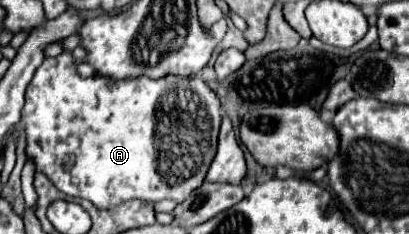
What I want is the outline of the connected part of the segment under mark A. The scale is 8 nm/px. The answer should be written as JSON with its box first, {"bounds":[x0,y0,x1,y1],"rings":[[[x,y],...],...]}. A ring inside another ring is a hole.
{"bounds":[21,51,223,209],"rings":[[[63,51],[61,55],[57,55],[57,57],[47,57],[45,61],[43,61],[43,65],[35,71],[35,75],[33,75],[33,79],[31,79],[31,83],[27,85],[27,95],[25,95],[25,107],[23,107],[23,113],[21,113],[21,119],[23,119],[23,123],[25,123],[25,137],[27,137],[27,147],[25,147],[25,153],[27,153],[27,159],[31,159],[33,163],[35,163],[35,171],[39,171],[39,173],[45,173],[49,179],[51,179],[51,183],[55,183],[55,187],[59,189],[59,191],[63,191],[65,195],[71,195],[71,197],[79,197],[79,199],[89,199],[95,207],[99,207],[99,209],[111,209],[111,207],[117,207],[119,203],[125,203],[125,201],[131,201],[131,199],[141,199],[141,201],[151,201],[151,203],[155,203],[155,201],[161,201],[161,199],[175,199],[177,203],[181,203],[181,201],[185,201],[187,199],[187,195],[191,193],[191,191],[195,191],[195,187],[199,187],[201,183],[203,183],[203,179],[205,179],[205,173],[207,173],[207,169],[209,169],[209,165],[211,165],[211,161],[213,161],[213,157],[215,157],[215,153],[217,153],[217,135],[219,135],[219,125],[221,125],[221,117],[223,117],[223,113],[221,113],[221,105],[219,105],[219,99],[217,99],[217,95],[207,87],[207,83],[203,81],[203,79],[199,79],[199,77],[163,77],[163,79],[121,79],[121,81],[113,81],[113,79],[107,79],[107,77],[103,77],[103,75],[93,75],[93,77],[89,77],[89,79],[83,79],[79,73],[77,73],[77,63],[75,63],[75,59],[73,59],[73,53],[71,51]],[[177,85],[193,85],[193,95],[183,95],[181,93],[181,89],[177,87]],[[157,107],[159,107],[159,139],[155,139],[155,127],[157,127]]]}

